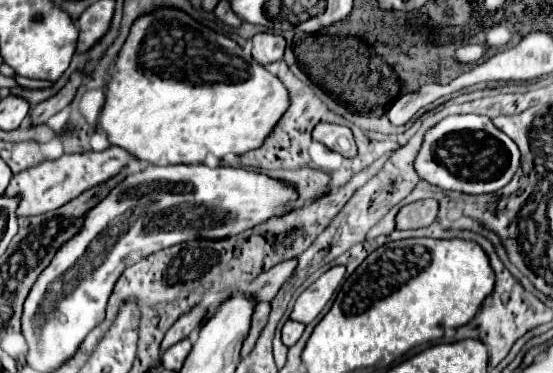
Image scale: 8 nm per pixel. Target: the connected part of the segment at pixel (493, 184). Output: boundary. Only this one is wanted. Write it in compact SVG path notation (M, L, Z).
M450 115L430 127L424 143L414 159L414 169L420 179L448 191L460 193L494 193L510 183L520 167L520 151L516 143L502 133L484 115Z

